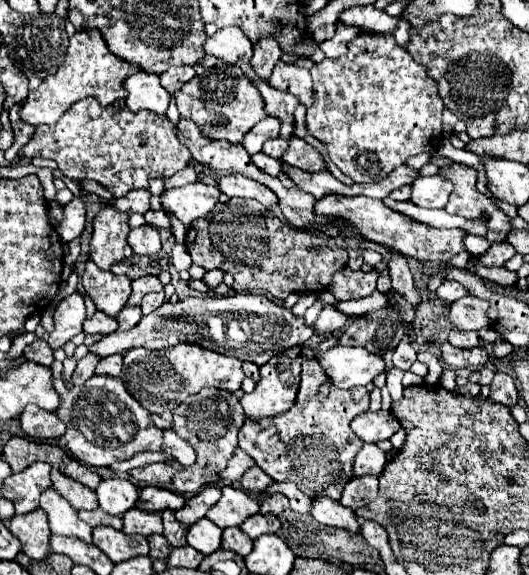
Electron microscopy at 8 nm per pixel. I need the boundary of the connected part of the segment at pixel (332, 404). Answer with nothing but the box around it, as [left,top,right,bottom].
[239,358,369,502]

